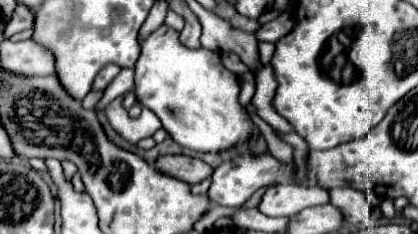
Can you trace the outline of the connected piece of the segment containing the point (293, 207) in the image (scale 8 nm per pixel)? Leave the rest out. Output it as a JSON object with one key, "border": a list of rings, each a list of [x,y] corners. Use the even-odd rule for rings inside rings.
{"border":[[[282,183],[266,189],[258,205],[258,211],[262,211],[268,217],[282,217],[282,215],[296,215],[306,207],[324,205],[328,201],[330,197],[326,189]]]}

